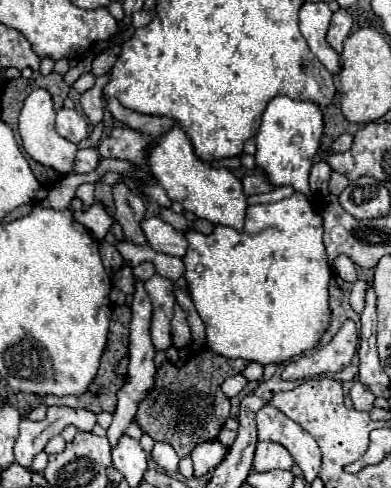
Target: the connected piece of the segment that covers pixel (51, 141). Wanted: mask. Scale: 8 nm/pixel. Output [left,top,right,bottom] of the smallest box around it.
[18,88,76,174]

